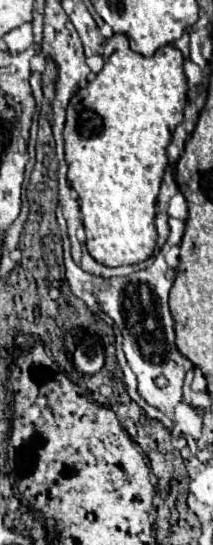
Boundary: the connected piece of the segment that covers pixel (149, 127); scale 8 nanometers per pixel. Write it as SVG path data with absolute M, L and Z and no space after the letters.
M113 35L111 39L105 41L103 61L105 61L103 71L97 73L95 79L85 89L77 91L77 95L71 97L71 103L67 107L67 123L65 123L65 129L63 129L63 137L65 137L65 161L69 161L67 179L79 195L79 207L81 207L81 213L83 213L83 225L85 225L85 233L87 233L87 249L89 249L91 257L95 261L99 261L101 265L119 267L119 265L141 263L141 261L145 261L153 255L153 249L155 249L155 243L157 243L157 229L155 229L153 219L155 219L155 203L157 203L163 171L167 167L165 149L167 149L167 145L173 137L173 131L175 131L177 123L183 121L183 109L185 109L185 103L187 103L187 77L185 77L185 71L183 71L183 55L177 47L165 45L153 57L147 59L147 57L131 51L125 35Z

